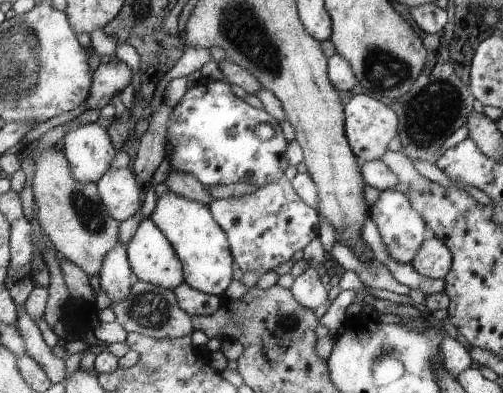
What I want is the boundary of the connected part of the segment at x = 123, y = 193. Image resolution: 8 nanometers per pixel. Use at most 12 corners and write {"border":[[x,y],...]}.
{"border":[[131,166],[110,169],[96,185],[117,221],[141,209]]}

